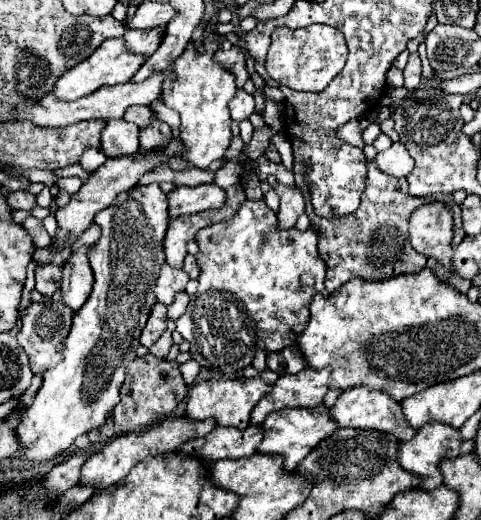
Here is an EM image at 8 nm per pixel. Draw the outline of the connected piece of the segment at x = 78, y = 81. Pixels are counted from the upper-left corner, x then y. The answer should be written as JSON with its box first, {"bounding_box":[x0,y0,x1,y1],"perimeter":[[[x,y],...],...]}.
{"bounding_box":[52,38,146,100],"perimeter":[[[108,38],[108,40],[104,40],[104,44],[100,44],[100,48],[96,48],[96,52],[88,60],[82,60],[74,68],[66,70],[56,80],[56,84],[52,88],[52,94],[56,98],[60,98],[60,100],[78,100],[78,98],[82,98],[86,94],[92,94],[94,90],[98,90],[102,86],[124,84],[134,76],[134,72],[142,66],[144,60],[146,60],[144,56],[136,56],[136,54],[128,52],[122,38]]]}

